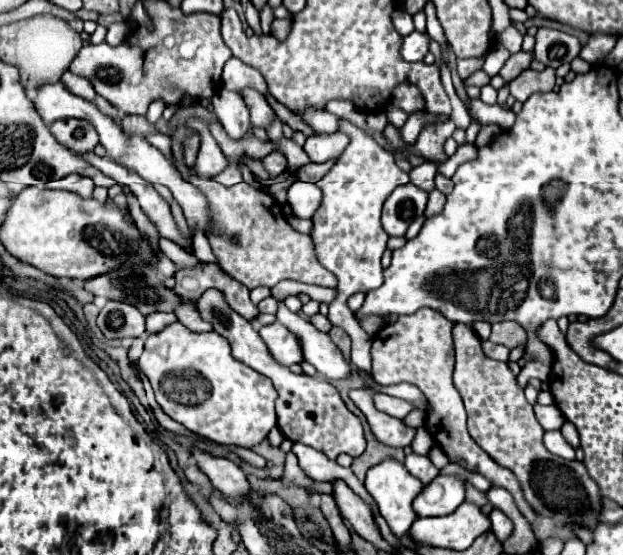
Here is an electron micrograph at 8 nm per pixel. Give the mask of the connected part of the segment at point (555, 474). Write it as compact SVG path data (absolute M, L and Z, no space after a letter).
M456 324L454 326L454 348L456 348L456 368L454 368L454 386L460 392L466 412L468 412L468 432L474 438L474 442L500 466L512 470L524 490L526 502L534 508L536 514L540 516L548 516L566 524L580 524L586 526L590 530L594 530L598 526L598 514L600 514L600 488L598 484L588 476L586 468L582 462L568 462L560 456L550 454L544 444L542 444L542 436L544 430L538 424L536 416L534 416L534 408L532 404L528 404L528 400L524 398L524 390L518 386L516 376L512 374L508 362L498 362L488 358L482 352L480 346L480 338L472 332L470 326L466 324Z

